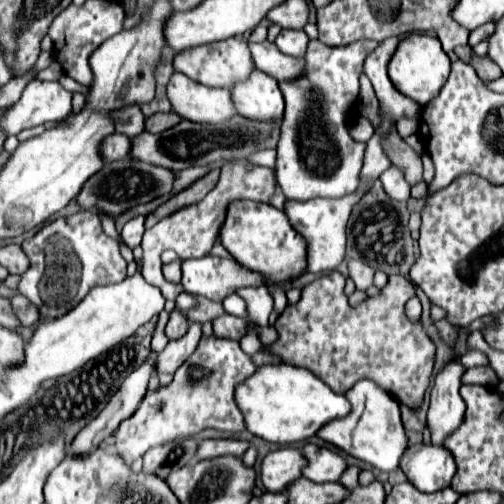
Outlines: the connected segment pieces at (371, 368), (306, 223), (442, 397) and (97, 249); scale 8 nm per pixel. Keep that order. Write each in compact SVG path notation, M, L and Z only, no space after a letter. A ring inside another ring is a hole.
M337 270L327 274L327 276L317 278L309 286L305 286L301 290L301 300L293 306L287 306L285 312L277 318L275 328L279 332L279 340L275 344L267 346L267 350L275 352L277 356L281 356L291 366L307 368L319 380L329 384L329 388L333 392L345 394L355 382L369 378L377 386L387 390L397 402L407 404L411 408L417 408L423 400L427 386L429 386L429 374L433 368L435 346L427 338L427 334L423 332L421 322L413 324L405 316L405 302L411 296L415 296L413 284L409 280L405 280L403 276L389 276L389 282L381 290L379 296L371 296L355 308L349 306L347 296L343 294L343 286L345 286L345 280Z
M343 196L343 198L315 198L303 202L289 202L285 204L285 214L291 226L307 240L307 272L323 274L335 270L345 260L345 224L351 214L353 204L359 202L359 196Z
M449 362L435 378L427 412L427 428L431 430L431 442L435 446L443 446L445 438L463 424L465 402L459 394L463 370L461 364Z
M81 210L77 214L59 216L57 220L47 222L21 246L31 260L31 266L21 274L17 290L39 308L43 318L67 314L93 286L113 284L125 280L127 276L127 262L119 252L119 240L103 232L99 216L91 210Z

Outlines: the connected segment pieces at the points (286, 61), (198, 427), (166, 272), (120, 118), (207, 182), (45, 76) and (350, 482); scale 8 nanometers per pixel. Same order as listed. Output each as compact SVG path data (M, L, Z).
M249 42L249 50L255 62L255 68L273 76L275 80L291 80L303 72L303 58L291 58L281 54L273 42Z
M215 336L203 338L191 358L175 372L173 382L169 386L149 390L133 416L119 424L113 434L117 454L125 460L127 466L133 466L133 462L139 460L149 448L195 436L207 428L243 432L245 418L235 402L235 388L255 374L255 370L255 362L241 350L237 340Z
M175 260L171 264L165 264L163 266L163 276L165 276L165 280L179 284L181 282L181 260Z
M123 106L115 112L111 112L111 120L115 124L115 132L127 134L131 138L131 136L137 136L139 132L143 132L145 116L141 116L139 106L127 106L127 108Z
M213 168L211 172L207 172L205 176L201 176L199 180L195 180L191 186L187 186L185 190L181 190L179 194L175 194L173 198L169 198L167 202L163 202L157 210L153 210L151 214L147 214L147 228L153 226L161 216L169 216L171 212L175 212L175 208L199 202L217 184L217 178L219 178L219 168Z
M59 63L52 64L47 68L39 71L37 73L36 78L43 80L43 81L53 81L58 80L63 75L63 70Z
M349 466L349 468L343 472L343 476L339 478L339 484L345 486L347 490L355 488L355 484L357 484L357 474L359 474L359 468L357 468L357 466Z

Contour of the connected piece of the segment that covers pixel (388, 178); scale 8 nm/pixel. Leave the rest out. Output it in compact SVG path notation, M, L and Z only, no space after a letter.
M390 166L384 171L379 180L382 183L383 189L393 200L407 200L409 192L411 192L410 184L405 180L400 169L395 166Z

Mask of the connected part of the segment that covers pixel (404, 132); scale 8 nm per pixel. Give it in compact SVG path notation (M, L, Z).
M399 118L399 120L397 120L397 132L399 132L403 138L405 138L405 136L411 136L411 134L417 132L417 124L419 124L419 122L417 122L415 118L413 118L413 120L411 120L411 118Z

